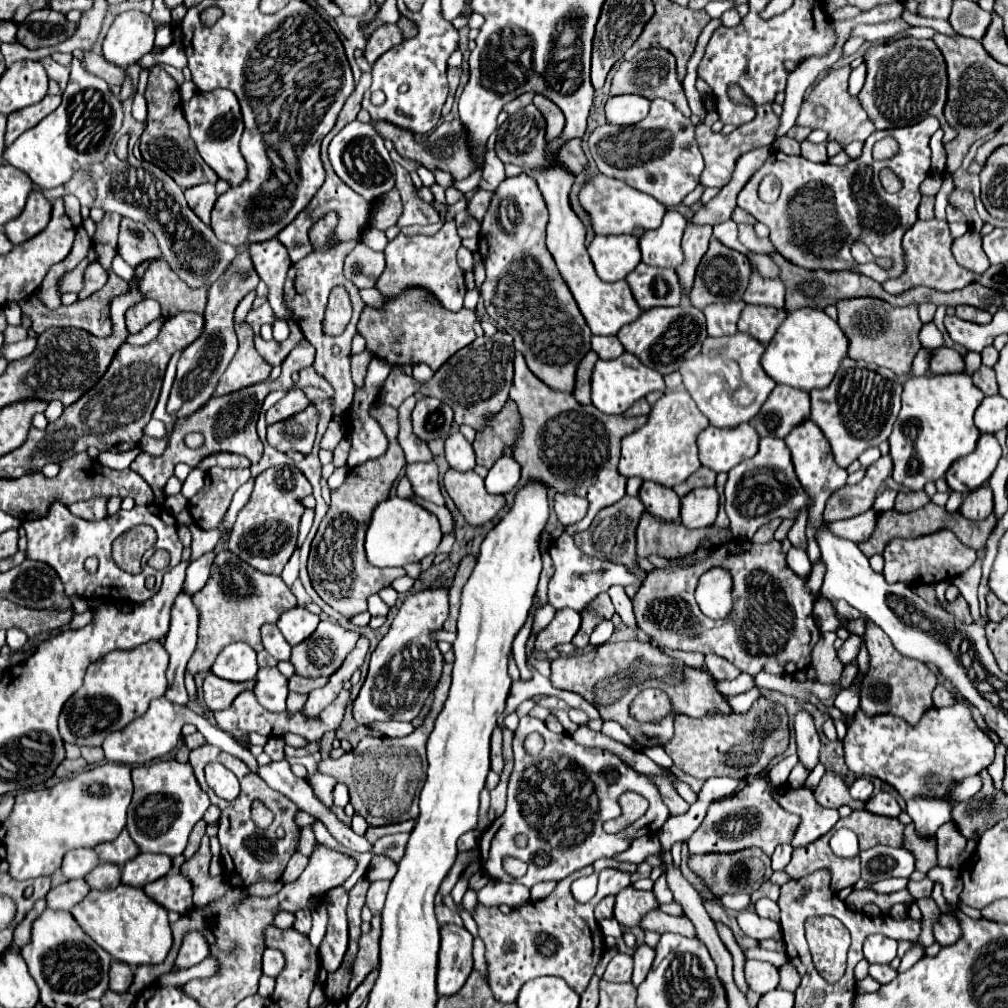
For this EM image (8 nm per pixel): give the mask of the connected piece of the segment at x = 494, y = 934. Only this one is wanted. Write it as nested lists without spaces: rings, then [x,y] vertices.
[[[586,866],[578,872],[572,872],[558,886],[544,898],[536,902],[526,902],[514,908],[510,914],[502,914],[496,906],[482,906],[476,904],[472,918],[478,924],[478,934],[486,944],[486,966],[488,966],[488,986],[496,1000],[502,1002],[516,1002],[516,996],[524,982],[536,976],[560,976],[564,978],[570,988],[582,994],[594,976],[594,968],[602,958],[606,946],[602,930],[594,918],[594,906],[606,898],[616,896],[622,888],[630,884],[630,874],[620,870],[600,870],[598,872],[598,890],[594,898],[586,904],[578,904],[570,892],[570,884],[576,878],[592,874],[594,868]]]

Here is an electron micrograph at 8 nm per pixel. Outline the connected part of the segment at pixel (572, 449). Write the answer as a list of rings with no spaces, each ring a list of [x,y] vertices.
[[[520,352],[514,356],[514,384],[509,398],[520,408],[520,432],[514,438],[512,454],[522,466],[522,482],[538,480],[552,492],[568,492],[586,498],[590,502],[586,518],[567,526],[565,531],[572,535],[578,530],[586,530],[598,510],[624,498],[626,478],[618,472],[620,440],[642,428],[646,416],[606,416],[592,404],[576,402],[568,392],[548,388],[528,370]]]

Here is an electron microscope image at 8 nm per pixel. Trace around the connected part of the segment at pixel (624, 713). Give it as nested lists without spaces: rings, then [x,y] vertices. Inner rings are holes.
[[[640,640],[606,642],[578,656],[558,656],[556,660],[552,660],[550,668],[552,668],[550,682],[554,688],[580,694],[584,700],[588,700],[598,708],[602,720],[616,720],[644,748],[658,744],[664,746],[670,740],[670,714],[658,722],[634,720],[630,716],[630,702],[636,698],[640,690],[646,688],[664,690],[670,698],[672,710],[680,710],[680,714],[688,714],[692,718],[700,718],[714,708],[728,712],[726,702],[714,690],[712,680],[706,672],[684,666],[680,660],[674,660],[658,652],[658,648],[654,648],[650,642],[640,642]]]

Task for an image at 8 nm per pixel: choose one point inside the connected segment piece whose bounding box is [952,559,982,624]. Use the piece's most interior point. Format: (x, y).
(968, 582)

